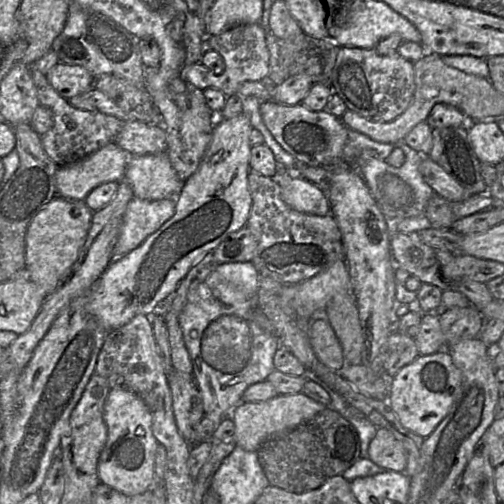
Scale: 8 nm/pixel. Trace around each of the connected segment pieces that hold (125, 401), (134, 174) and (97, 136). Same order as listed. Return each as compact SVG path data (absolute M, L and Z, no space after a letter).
M110 389L104 404L107 440L98 459L100 482L127 495L142 494L155 483L158 441L152 433L152 415L145 402L129 389Z
M166 152L130 156L125 178L134 197L146 200L175 200L185 184L172 167Z
M30 66L31 77L41 106L52 111L53 126L40 136L41 144L47 156L57 165L63 166L87 157L105 145L114 142L121 131L124 121L100 112L87 111L73 107L60 96L48 83L45 75Z

